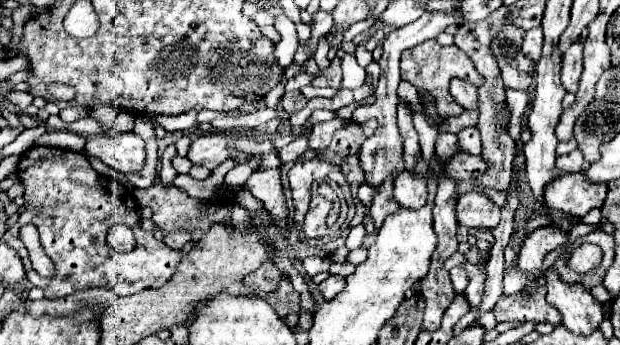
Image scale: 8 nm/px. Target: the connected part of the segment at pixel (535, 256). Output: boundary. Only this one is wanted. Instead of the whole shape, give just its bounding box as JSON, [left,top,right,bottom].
[518,226,568,270]

